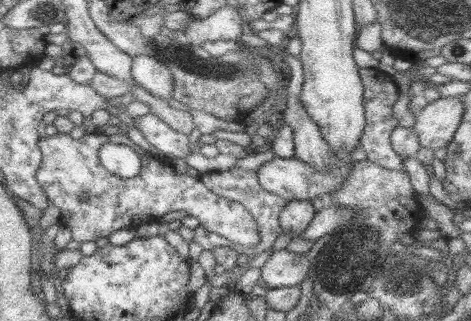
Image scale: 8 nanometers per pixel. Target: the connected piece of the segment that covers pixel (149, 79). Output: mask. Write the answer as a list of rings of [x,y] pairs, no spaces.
[[[141,54],[133,57],[131,77],[151,95],[167,100],[173,97],[174,76],[163,62]]]

